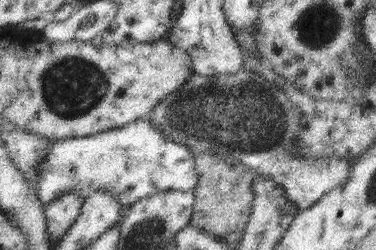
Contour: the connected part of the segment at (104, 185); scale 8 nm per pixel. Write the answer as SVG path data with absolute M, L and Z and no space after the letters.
M143 117L125 126L91 136L54 142L39 170L37 198L43 206L75 189L83 200L93 191L111 191L123 208L148 196L170 190L193 191L199 183L192 149L174 142L159 125Z

